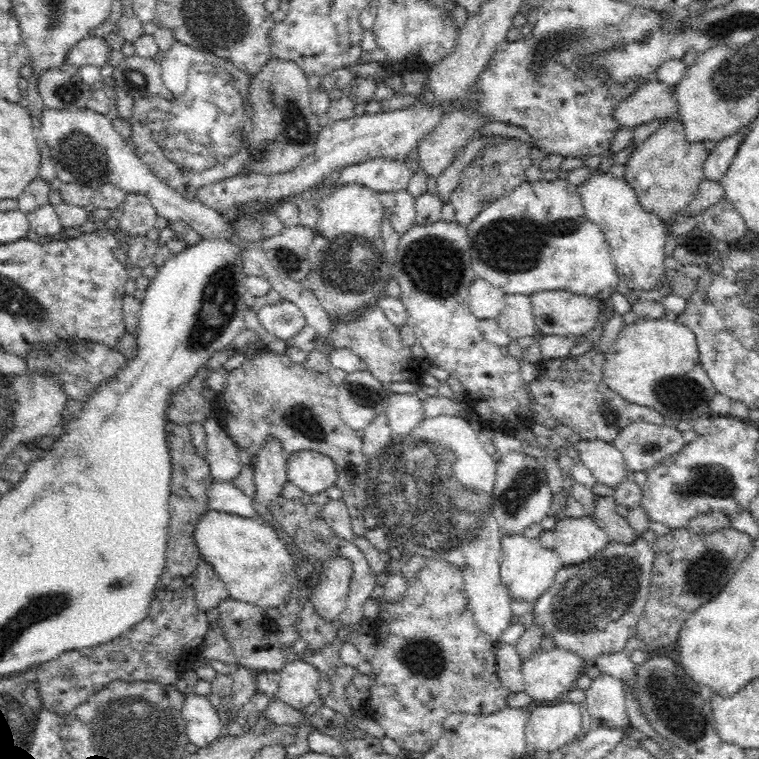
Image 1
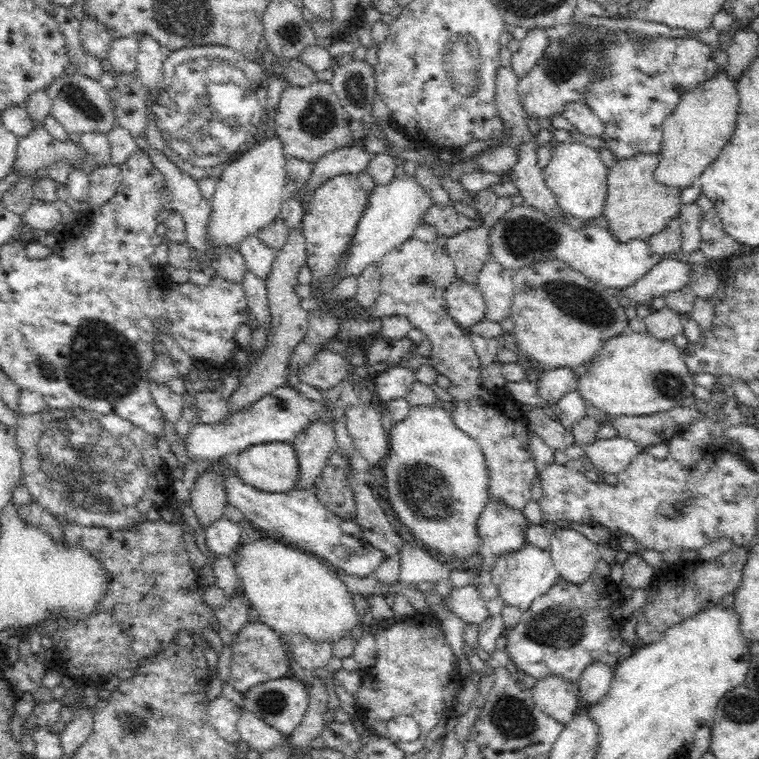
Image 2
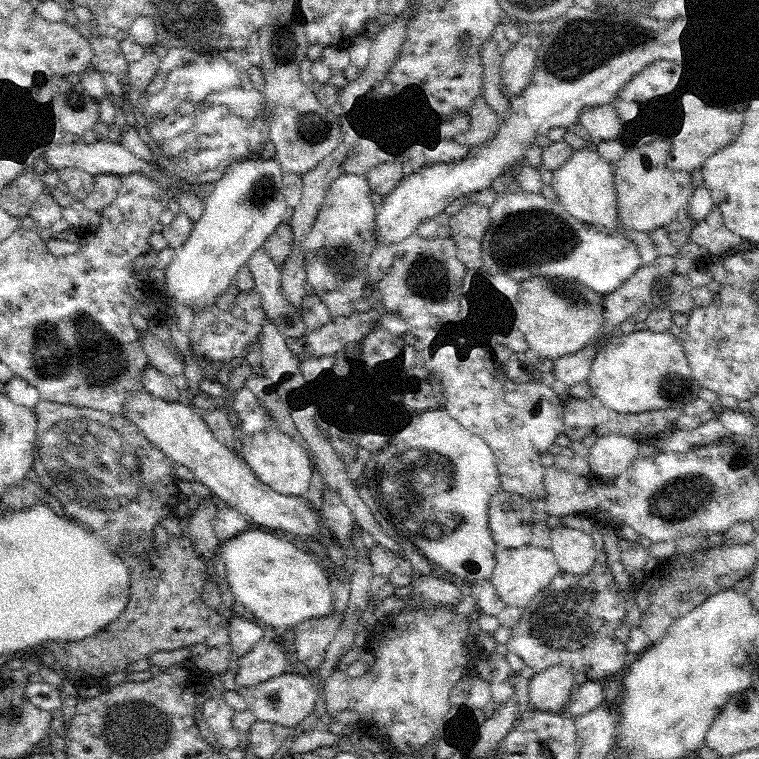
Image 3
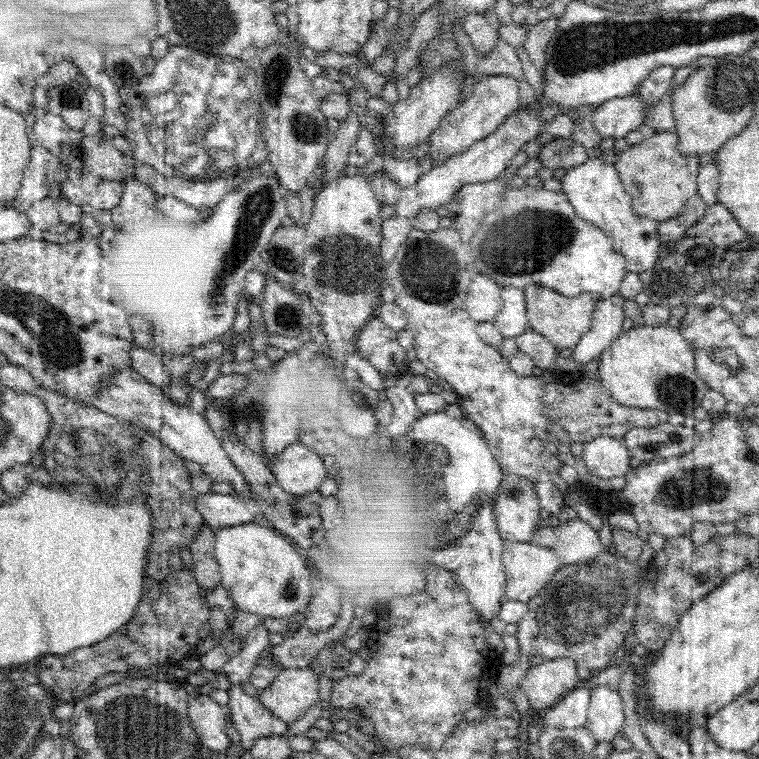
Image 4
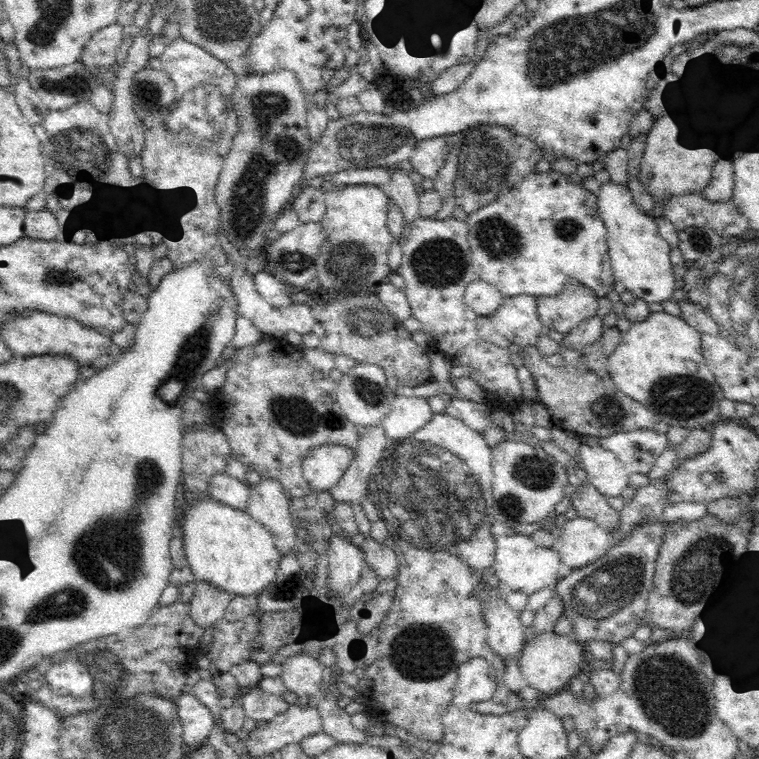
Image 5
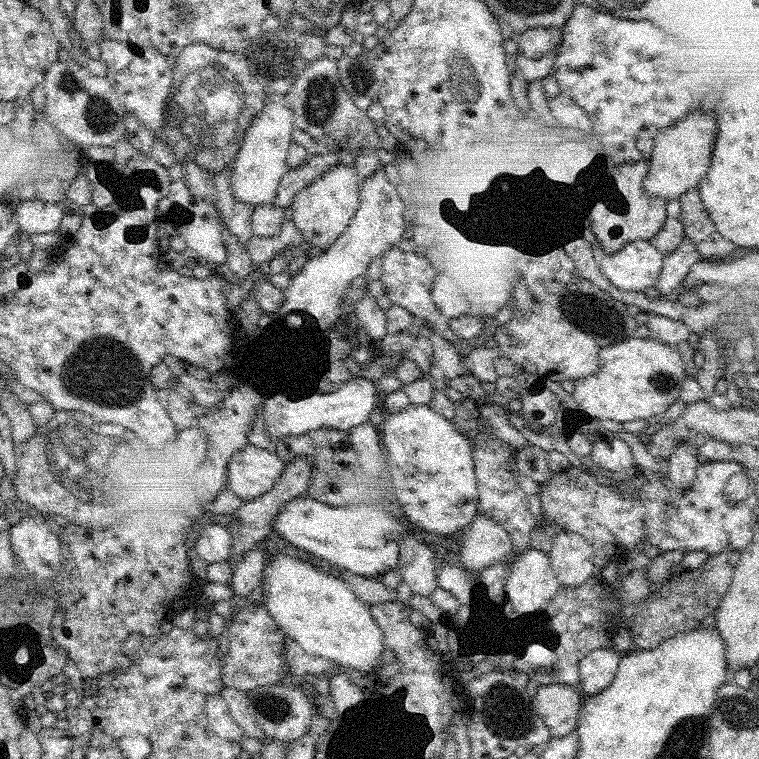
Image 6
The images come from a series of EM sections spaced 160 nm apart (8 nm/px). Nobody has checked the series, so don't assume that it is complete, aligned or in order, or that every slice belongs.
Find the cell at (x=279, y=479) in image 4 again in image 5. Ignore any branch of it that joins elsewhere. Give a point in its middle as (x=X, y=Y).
(x=323, y=467)

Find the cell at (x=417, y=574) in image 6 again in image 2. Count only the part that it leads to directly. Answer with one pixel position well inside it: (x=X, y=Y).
(x=378, y=531)

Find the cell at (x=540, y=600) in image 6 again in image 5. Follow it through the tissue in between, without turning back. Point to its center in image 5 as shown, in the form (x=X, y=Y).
(x=520, y=565)

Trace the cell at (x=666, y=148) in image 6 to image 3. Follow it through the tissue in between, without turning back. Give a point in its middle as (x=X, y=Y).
(x=708, y=114)

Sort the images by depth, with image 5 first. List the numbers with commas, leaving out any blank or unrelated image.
5, 1, 4, 3, 2, 6

